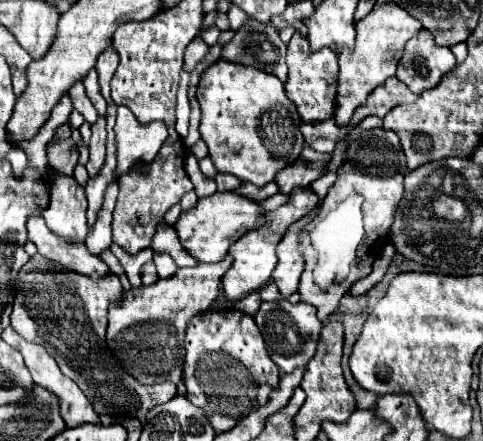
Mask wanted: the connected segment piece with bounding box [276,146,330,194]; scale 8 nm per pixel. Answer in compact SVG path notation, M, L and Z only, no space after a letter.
M304 146L300 158L286 166L286 170L278 172L278 186L282 194L290 194L296 188L308 188L312 180L320 178L328 170L328 160L330 154L320 154L312 150L310 146Z

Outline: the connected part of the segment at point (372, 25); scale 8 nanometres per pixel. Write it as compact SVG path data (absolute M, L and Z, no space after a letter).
M384 4L382 8L372 10L366 18L356 22L356 46L354 50L342 50L338 56L340 72L338 72L338 98L334 108L334 120L338 126L346 126L354 114L354 110L366 102L368 94L380 86L386 78L396 76L398 62L402 58L406 42L420 32L422 24L414 20L406 10L398 6Z

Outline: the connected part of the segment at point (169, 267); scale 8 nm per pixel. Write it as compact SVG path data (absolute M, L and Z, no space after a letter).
M154 254L154 264L158 268L158 276L160 278L164 278L164 276L170 278L178 270L178 266L174 264L174 260L170 256L166 256L166 254Z

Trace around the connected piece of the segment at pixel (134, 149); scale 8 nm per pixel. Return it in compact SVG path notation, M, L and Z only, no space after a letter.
M118 106L114 132L118 148L116 178L120 174L126 174L138 162L152 162L164 138L168 136L164 122L152 122L142 126L126 106Z

